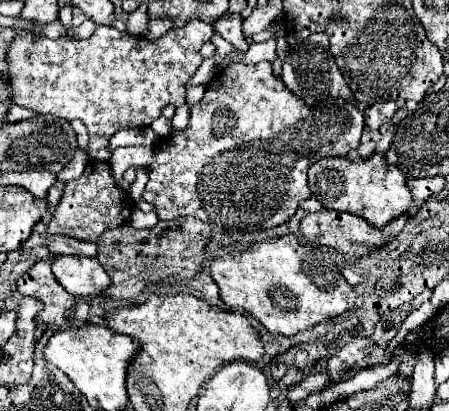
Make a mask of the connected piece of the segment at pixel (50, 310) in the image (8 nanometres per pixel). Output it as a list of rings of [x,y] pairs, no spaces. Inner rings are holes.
[[[53,255],[45,261],[39,261],[17,283],[17,287],[23,295],[31,295],[45,303],[43,311],[37,315],[37,321],[41,321],[45,327],[67,323],[69,311],[75,303],[75,297],[71,293],[67,293],[63,289],[63,285],[57,283],[57,279],[51,271],[51,259],[53,259]]]

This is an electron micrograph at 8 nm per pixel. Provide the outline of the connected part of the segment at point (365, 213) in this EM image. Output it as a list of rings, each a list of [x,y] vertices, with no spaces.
[[[373,153],[369,157],[363,157],[363,159],[357,159],[357,185],[355,191],[349,191],[353,193],[355,197],[349,199],[347,203],[347,213],[353,213],[353,215],[359,215],[363,219],[367,219],[373,227],[385,227],[391,219],[399,217],[401,213],[411,213],[413,211],[413,197],[405,185],[405,175],[387,163],[385,155],[381,153]]]

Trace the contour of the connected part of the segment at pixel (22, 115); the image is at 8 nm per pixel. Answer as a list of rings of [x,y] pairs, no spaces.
[[[13,105],[11,113],[7,113],[7,123],[17,123],[17,121],[23,121],[23,119],[29,119],[29,117],[35,117],[35,115],[37,115],[37,111]]]

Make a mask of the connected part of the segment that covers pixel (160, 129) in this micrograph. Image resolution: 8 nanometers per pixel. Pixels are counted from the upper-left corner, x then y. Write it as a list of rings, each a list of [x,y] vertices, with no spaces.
[[[159,117],[159,119],[155,119],[155,123],[151,123],[151,129],[155,131],[155,135],[159,135],[159,137],[167,137],[167,135],[171,135],[173,125],[171,125],[169,119]]]

